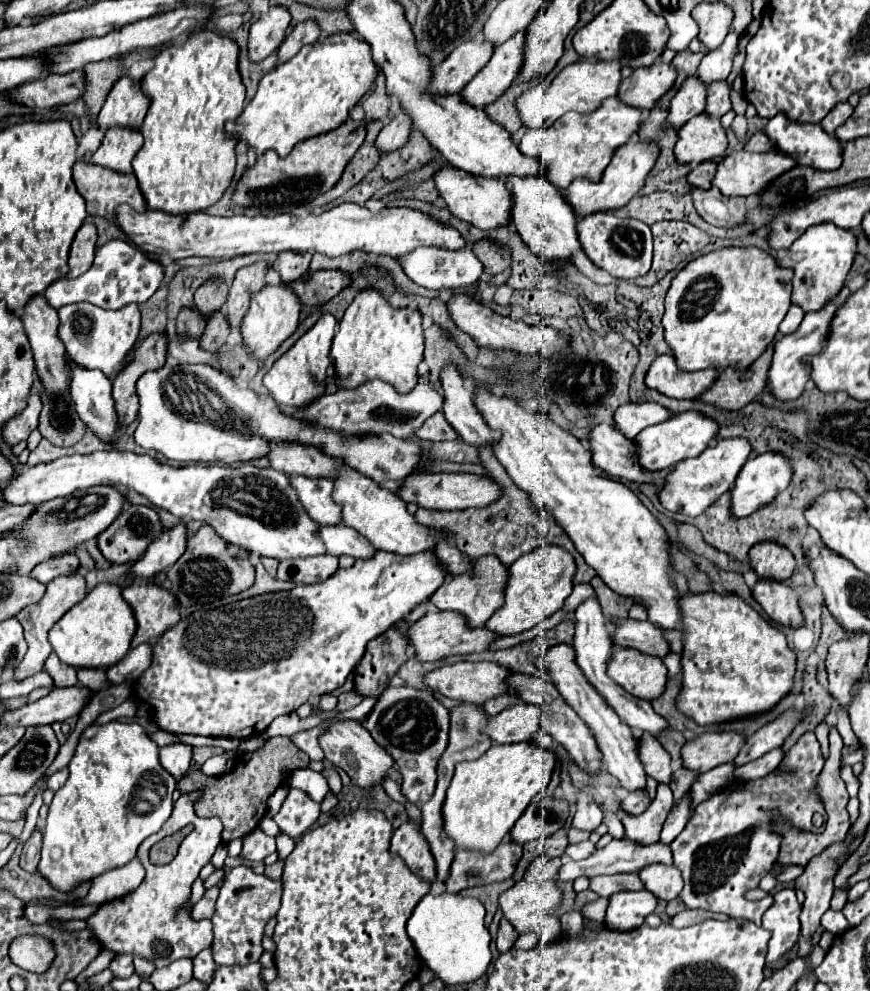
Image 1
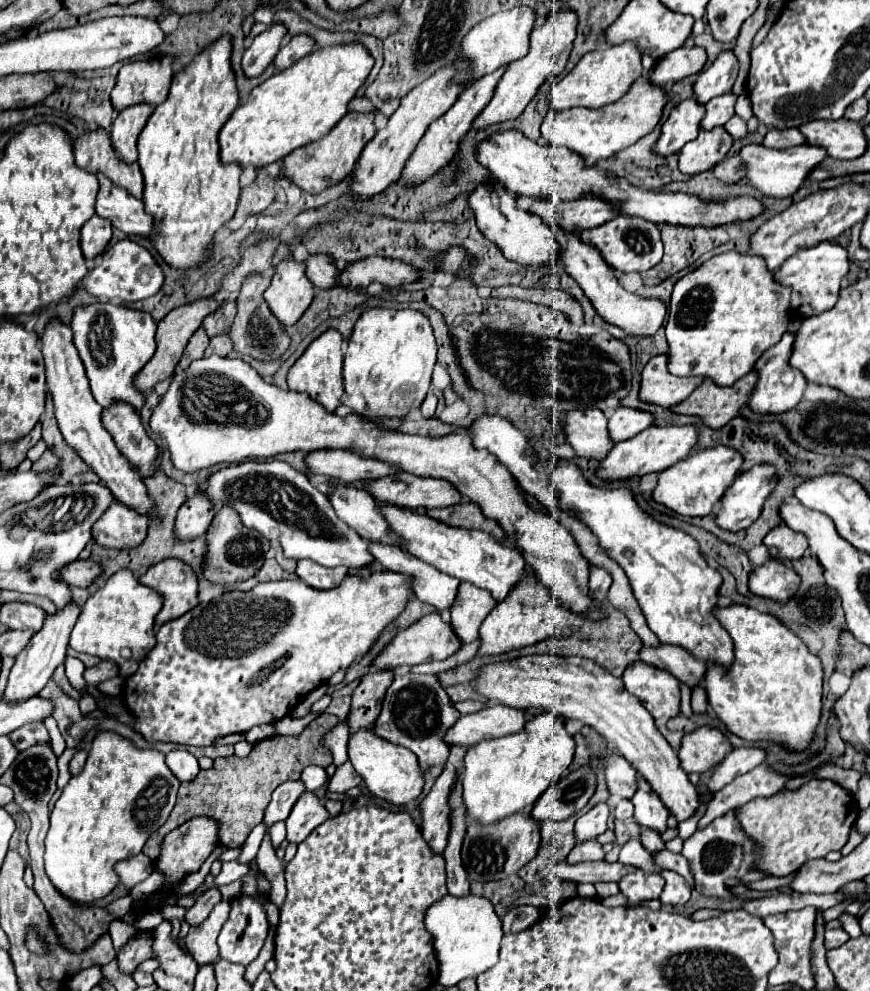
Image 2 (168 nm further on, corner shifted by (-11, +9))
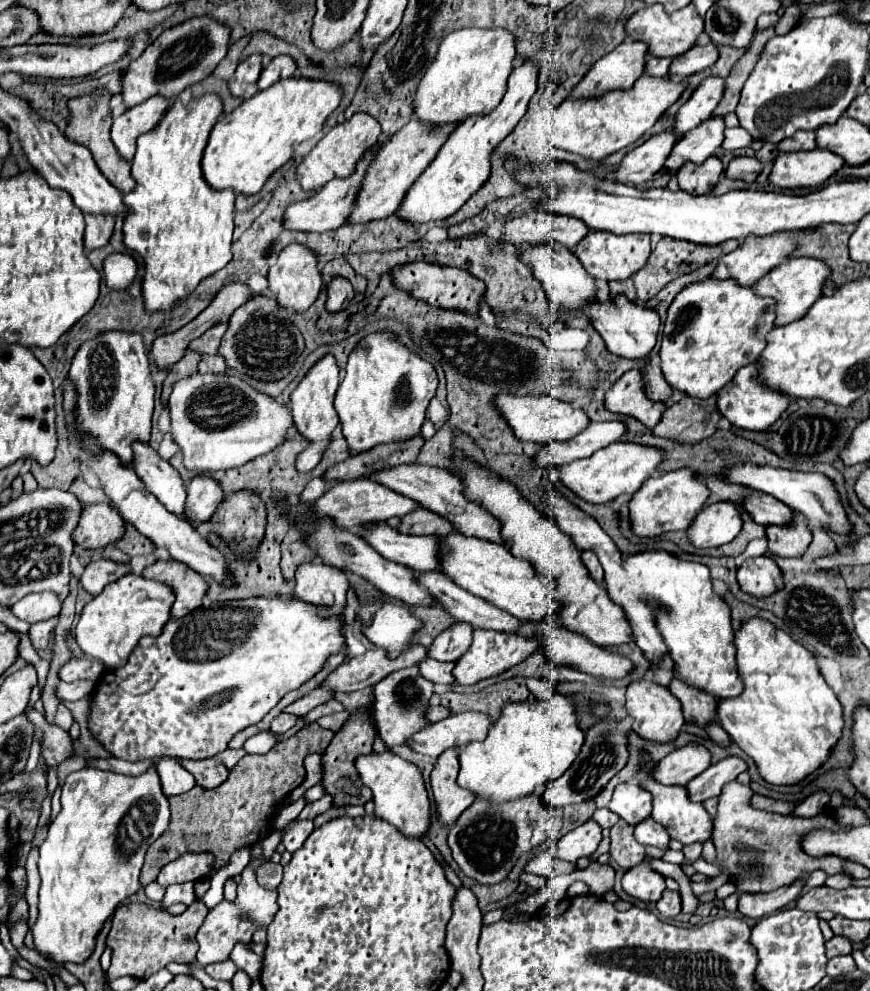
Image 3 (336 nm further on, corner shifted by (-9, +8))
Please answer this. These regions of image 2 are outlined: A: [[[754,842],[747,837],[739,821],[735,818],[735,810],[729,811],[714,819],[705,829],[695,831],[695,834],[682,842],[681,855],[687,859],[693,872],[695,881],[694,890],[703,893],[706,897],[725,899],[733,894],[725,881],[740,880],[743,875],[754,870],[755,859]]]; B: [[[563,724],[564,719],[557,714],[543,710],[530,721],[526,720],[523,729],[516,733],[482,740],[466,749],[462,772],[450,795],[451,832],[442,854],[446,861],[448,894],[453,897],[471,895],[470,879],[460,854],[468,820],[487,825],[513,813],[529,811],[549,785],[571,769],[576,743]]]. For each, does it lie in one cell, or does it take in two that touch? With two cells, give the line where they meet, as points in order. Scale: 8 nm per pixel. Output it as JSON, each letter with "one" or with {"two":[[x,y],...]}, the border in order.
{"A":"one","B":{"two":[[459,777],[461,799],[467,820]]}}

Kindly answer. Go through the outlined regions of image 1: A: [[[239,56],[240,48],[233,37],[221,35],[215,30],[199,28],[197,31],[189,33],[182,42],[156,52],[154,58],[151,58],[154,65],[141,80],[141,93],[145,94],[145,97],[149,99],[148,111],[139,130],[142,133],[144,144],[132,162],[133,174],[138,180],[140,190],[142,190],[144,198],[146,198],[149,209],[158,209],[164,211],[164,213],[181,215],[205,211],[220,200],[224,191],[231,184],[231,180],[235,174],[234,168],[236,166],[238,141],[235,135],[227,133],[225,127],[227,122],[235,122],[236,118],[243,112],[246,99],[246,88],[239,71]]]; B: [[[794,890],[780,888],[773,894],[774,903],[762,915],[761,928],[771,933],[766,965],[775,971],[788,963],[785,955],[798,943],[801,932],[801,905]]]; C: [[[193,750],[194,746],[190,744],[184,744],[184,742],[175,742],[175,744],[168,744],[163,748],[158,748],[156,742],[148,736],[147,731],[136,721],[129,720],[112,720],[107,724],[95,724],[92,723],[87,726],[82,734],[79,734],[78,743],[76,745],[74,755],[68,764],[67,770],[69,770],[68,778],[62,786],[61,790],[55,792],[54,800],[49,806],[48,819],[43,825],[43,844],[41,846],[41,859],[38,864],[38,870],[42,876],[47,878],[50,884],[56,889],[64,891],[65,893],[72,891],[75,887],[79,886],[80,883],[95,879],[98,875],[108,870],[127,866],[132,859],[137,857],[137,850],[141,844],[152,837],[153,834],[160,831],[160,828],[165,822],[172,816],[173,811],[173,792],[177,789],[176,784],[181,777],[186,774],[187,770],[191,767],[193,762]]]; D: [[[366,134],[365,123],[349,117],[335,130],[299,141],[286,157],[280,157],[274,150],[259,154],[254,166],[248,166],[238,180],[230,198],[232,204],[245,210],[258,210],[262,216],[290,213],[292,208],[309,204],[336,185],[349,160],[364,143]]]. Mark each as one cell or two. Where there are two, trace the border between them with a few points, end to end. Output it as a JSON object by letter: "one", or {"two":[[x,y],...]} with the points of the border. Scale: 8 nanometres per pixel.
{"A":"one","B":"one","C":{"two":[[159,748],[159,763],[177,780]]},"D":"one"}

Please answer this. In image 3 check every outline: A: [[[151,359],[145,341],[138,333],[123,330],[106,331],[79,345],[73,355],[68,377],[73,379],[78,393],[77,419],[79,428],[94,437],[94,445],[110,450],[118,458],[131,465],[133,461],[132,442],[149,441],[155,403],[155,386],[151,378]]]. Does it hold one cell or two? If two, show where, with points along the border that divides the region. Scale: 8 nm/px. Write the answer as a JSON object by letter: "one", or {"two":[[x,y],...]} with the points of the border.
{"A":"one"}

